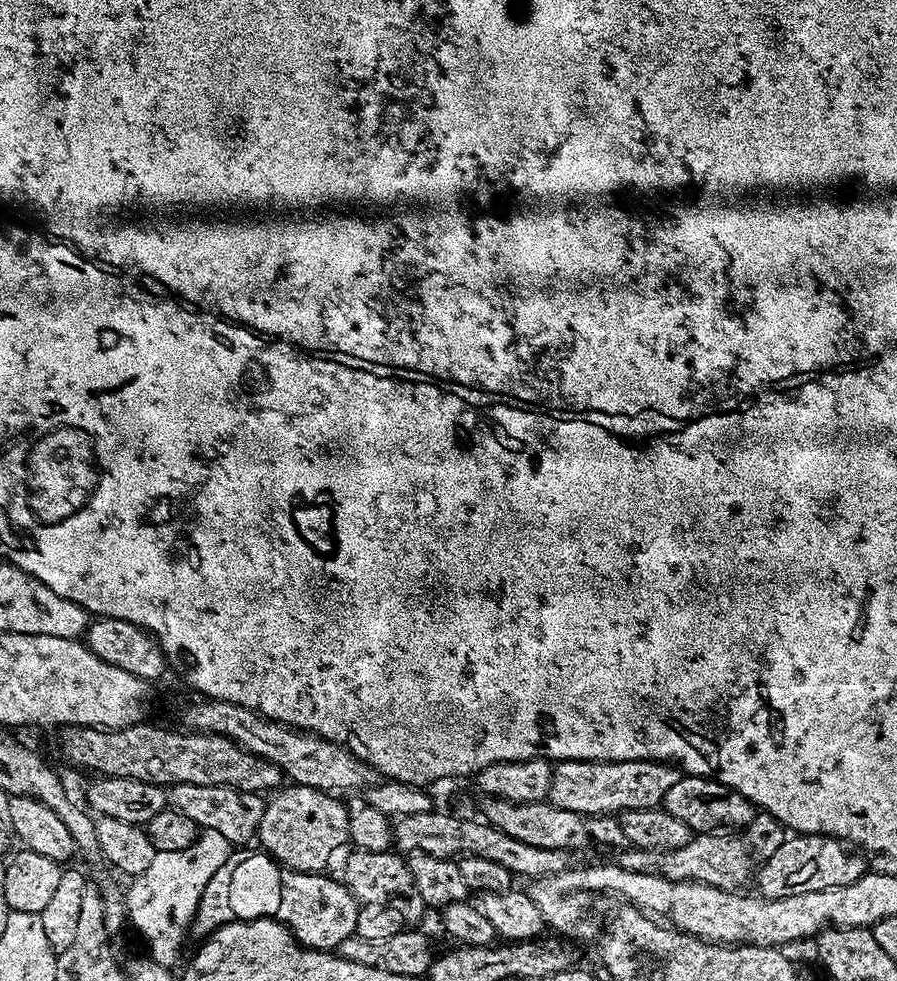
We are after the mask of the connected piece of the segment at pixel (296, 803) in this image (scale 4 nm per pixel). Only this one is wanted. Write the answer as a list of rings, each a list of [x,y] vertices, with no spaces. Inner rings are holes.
[[[292,784],[277,794],[273,800],[269,799],[264,806],[262,822],[258,833],[258,844],[276,864],[285,869],[293,868],[293,873],[323,873],[324,868],[332,860],[332,855],[343,844],[349,843],[348,839],[348,809],[345,801],[335,800],[332,792],[322,792],[318,788]]]

